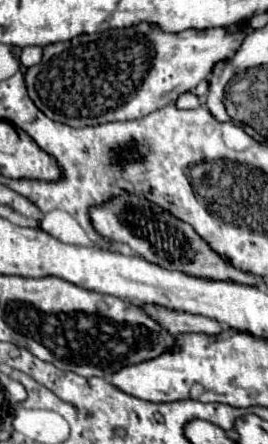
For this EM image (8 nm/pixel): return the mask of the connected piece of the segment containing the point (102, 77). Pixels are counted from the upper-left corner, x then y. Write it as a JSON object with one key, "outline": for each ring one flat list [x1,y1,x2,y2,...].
{"outline":[[139,24,125,30,107,30,101,34,83,34,69,42,57,42,43,48,43,58,37,66,27,68,25,84,33,104,51,120,63,122,73,128,99,126,115,120,137,120,153,110,175,102,179,94,193,90,201,80,205,80,213,64,227,60,235,54,245,34,231,28,213,30,183,30,177,34,165,34,159,26]]}

